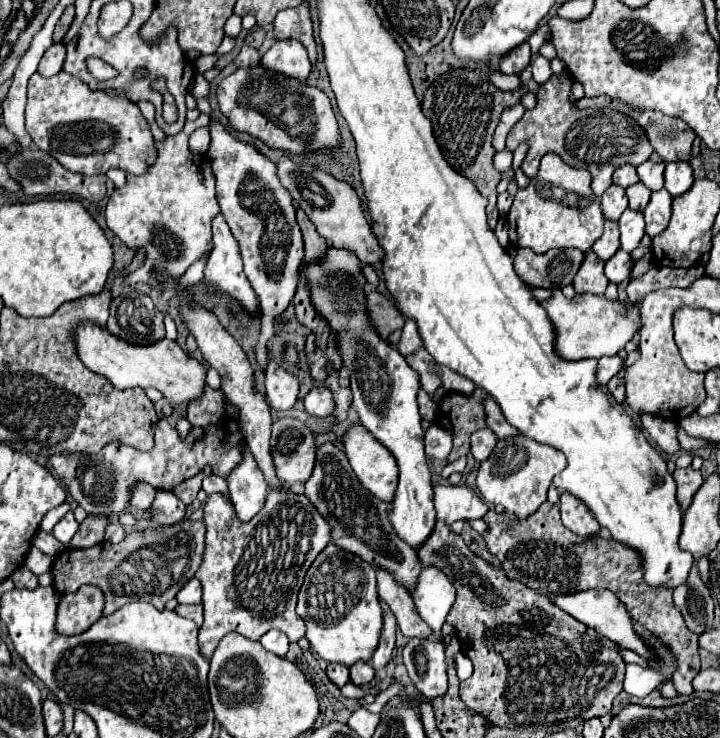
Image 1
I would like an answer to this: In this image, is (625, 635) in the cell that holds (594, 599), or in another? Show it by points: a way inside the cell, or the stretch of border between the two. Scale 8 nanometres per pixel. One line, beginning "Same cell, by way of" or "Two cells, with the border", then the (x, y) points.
Same cell, by way of (612, 615)

